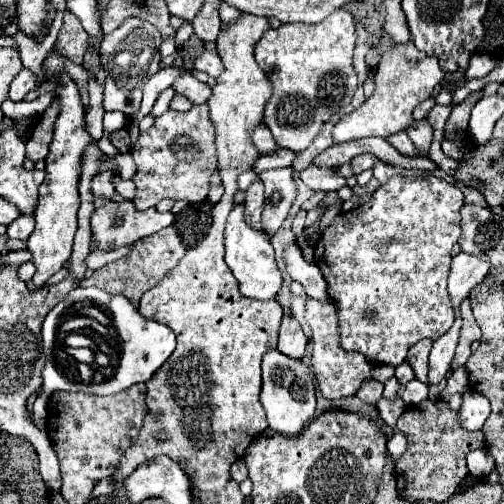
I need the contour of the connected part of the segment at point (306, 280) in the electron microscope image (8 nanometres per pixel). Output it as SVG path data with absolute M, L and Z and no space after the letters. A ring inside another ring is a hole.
M296 243L288 245L284 249L284 265L286 265L286 273L290 279L302 283L304 291L308 297L316 297L322 301L330 301L328 293L326 293L326 281L322 277L322 273L318 271L318 267L314 263L306 263L302 257L302 251Z

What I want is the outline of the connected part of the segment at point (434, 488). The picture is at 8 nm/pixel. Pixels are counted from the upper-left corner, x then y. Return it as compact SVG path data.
M422 401L420 405L408 407L398 423L396 429L406 437L408 449L402 457L396 459L396 477L400 497L412 501L446 501L450 499L458 485L466 479L466 455L474 449L484 447L484 433L482 431L466 431L458 423L458 413L448 407L446 401Z

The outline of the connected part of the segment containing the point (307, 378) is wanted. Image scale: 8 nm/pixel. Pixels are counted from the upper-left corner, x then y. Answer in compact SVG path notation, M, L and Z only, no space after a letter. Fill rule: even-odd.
M272 349L262 359L262 393L260 401L268 415L268 427L286 437L296 437L302 429L316 419L316 395L314 395L314 379L310 369L296 359L286 357L284 353Z

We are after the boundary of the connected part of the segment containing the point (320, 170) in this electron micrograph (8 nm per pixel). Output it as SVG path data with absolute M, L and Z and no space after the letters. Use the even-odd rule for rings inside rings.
M306 167L300 171L300 179L312 189L312 191L338 191L342 185L346 185L346 179L342 179L336 169L328 167Z

